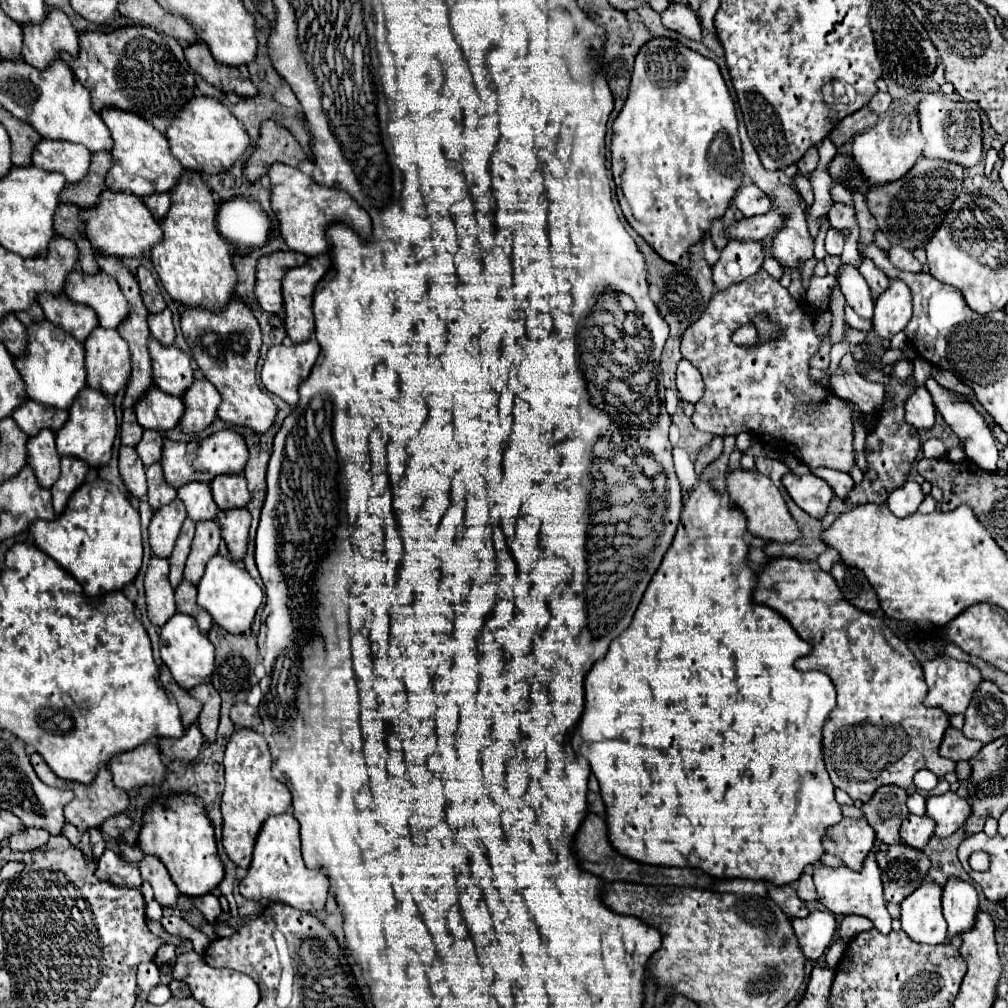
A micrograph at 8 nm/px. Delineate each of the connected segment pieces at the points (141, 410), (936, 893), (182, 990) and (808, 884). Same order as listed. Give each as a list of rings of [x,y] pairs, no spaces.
[[[151,385],[141,395],[141,401],[137,401],[135,413],[137,421],[141,421],[145,429],[169,431],[183,417],[183,401],[179,397],[167,395],[157,385]]]
[[[923,883],[901,903],[901,929],[911,941],[939,945],[947,937],[945,917],[941,913],[941,885]]]
[[[171,979],[171,981],[169,981],[169,989],[171,989],[171,995],[177,997],[177,999],[191,997],[191,991],[189,991],[189,987],[187,987],[183,981],[175,981],[175,979]]]
[[[803,873],[803,877],[799,879],[799,887],[797,887],[797,895],[805,901],[805,903],[811,903],[811,901],[817,901],[817,893],[815,893],[815,885],[813,885],[813,879],[809,873]]]

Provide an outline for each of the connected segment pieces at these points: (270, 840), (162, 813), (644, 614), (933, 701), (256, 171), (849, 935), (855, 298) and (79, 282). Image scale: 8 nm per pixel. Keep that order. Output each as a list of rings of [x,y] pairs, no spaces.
[[[291,813],[273,815],[263,823],[255,843],[249,873],[239,883],[239,893],[247,899],[255,899],[261,903],[281,901],[307,913],[317,913],[325,907],[325,899],[329,893],[329,879],[325,877],[323,871],[311,871],[305,867],[299,843],[299,821]]]
[[[189,793],[161,797],[161,801],[153,801],[145,807],[143,825],[139,833],[139,847],[147,855],[159,857],[173,883],[183,895],[199,897],[213,891],[223,879],[223,865],[217,855],[217,843],[213,835],[213,825],[207,817],[207,811],[197,797]]]
[[[701,483],[683,503],[683,513],[681,513],[681,523],[679,523],[679,529],[677,529],[677,535],[669,547],[669,551],[665,553],[663,561],[661,561],[661,567],[657,569],[657,573],[653,575],[635,615],[633,615],[633,621],[629,625],[629,629],[625,629],[609,647],[607,655],[597,661],[593,665],[593,669],[589,671],[589,675],[585,677],[585,709],[583,709],[583,715],[577,723],[577,731],[583,739],[583,743],[571,743],[573,745],[573,751],[575,753],[581,753],[583,757],[587,757],[589,765],[591,765],[591,771],[595,773],[599,785],[601,785],[601,797],[603,797],[603,803],[607,805],[607,813],[605,813],[605,821],[607,821],[607,829],[609,829],[609,841],[611,845],[627,859],[633,859],[633,861],[639,861],[639,863],[649,863],[649,865],[663,865],[663,867],[695,867],[695,869],[701,869],[705,871],[707,875],[715,877],[715,879],[761,879],[761,881],[769,881],[777,887],[783,887],[783,885],[791,885],[795,883],[801,873],[805,871],[807,865],[815,865],[815,863],[821,863],[821,857],[825,855],[825,849],[823,849],[823,839],[825,839],[825,833],[829,827],[837,825],[837,821],[841,821],[843,813],[841,813],[841,805],[835,801],[835,787],[827,775],[827,769],[825,769],[825,763],[823,763],[823,749],[821,749],[821,729],[823,729],[823,723],[825,719],[829,717],[829,713],[833,711],[835,707],[835,687],[831,683],[831,679],[821,673],[821,671],[797,671],[793,667],[793,663],[799,659],[799,657],[805,657],[809,651],[811,651],[811,645],[807,641],[803,641],[795,629],[783,619],[779,617],[779,613],[775,613],[773,609],[769,607],[763,607],[763,605],[755,605],[753,599],[751,599],[751,593],[753,593],[753,583],[755,583],[755,573],[747,567],[745,559],[747,559],[747,551],[749,551],[749,545],[745,543],[743,539],[743,533],[747,531],[745,527],[745,517],[741,511],[737,511],[733,505],[727,505],[723,503],[721,495],[715,493],[709,485]]]
[[[947,655],[925,661],[923,673],[929,685],[925,705],[939,707],[947,715],[965,713],[973,693],[977,691],[977,685],[983,681],[977,667]]]
[[[263,121],[261,135],[255,143],[251,157],[245,163],[243,173],[249,181],[257,181],[269,171],[273,163],[285,163],[285,165],[297,167],[305,159],[307,157],[301,151],[299,143],[283,125],[275,121]]]
[[[849,915],[841,921],[839,925],[839,935],[837,939],[843,941],[843,943],[849,943],[857,933],[865,931],[865,929],[871,929],[873,923],[869,919],[863,919],[863,917],[857,917],[857,915]]]
[[[841,265],[839,269],[839,289],[847,299],[847,305],[865,319],[873,317],[873,299],[867,287],[867,281],[861,277],[859,269],[853,265]]]
[[[75,269],[69,275],[69,285],[65,285],[65,295],[75,303],[89,305],[97,313],[103,329],[117,329],[129,313],[129,303],[121,293],[119,283],[103,271],[87,275]]]

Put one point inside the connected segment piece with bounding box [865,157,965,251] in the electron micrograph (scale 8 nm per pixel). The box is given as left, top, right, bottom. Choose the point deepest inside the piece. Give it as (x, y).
(909, 210)

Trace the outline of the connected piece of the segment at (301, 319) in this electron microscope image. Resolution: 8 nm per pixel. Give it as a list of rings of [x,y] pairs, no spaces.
[[[327,253],[309,257],[305,265],[289,269],[283,277],[283,303],[285,303],[285,329],[293,343],[303,343],[315,331],[313,323],[313,291],[321,277],[329,271],[331,259]]]

